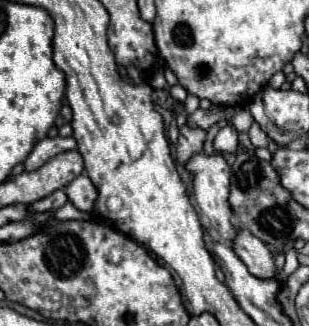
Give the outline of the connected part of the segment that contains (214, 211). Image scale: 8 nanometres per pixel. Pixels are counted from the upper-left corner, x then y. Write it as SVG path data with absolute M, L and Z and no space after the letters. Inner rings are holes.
M198 152L186 162L186 170L192 174L192 194L196 198L196 204L208 222L208 226L216 228L226 240L234 236L234 224L232 224L232 212L228 204L228 188L230 188L230 166L222 158L222 154L204 154Z

